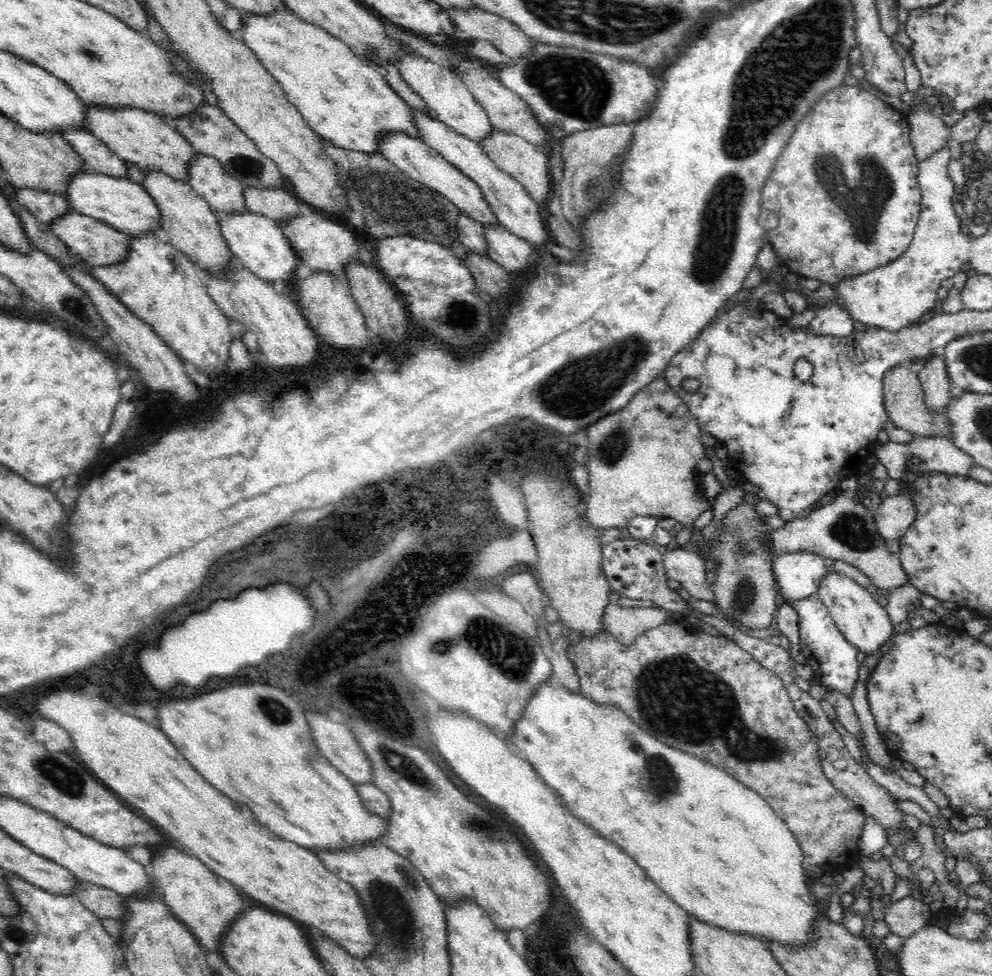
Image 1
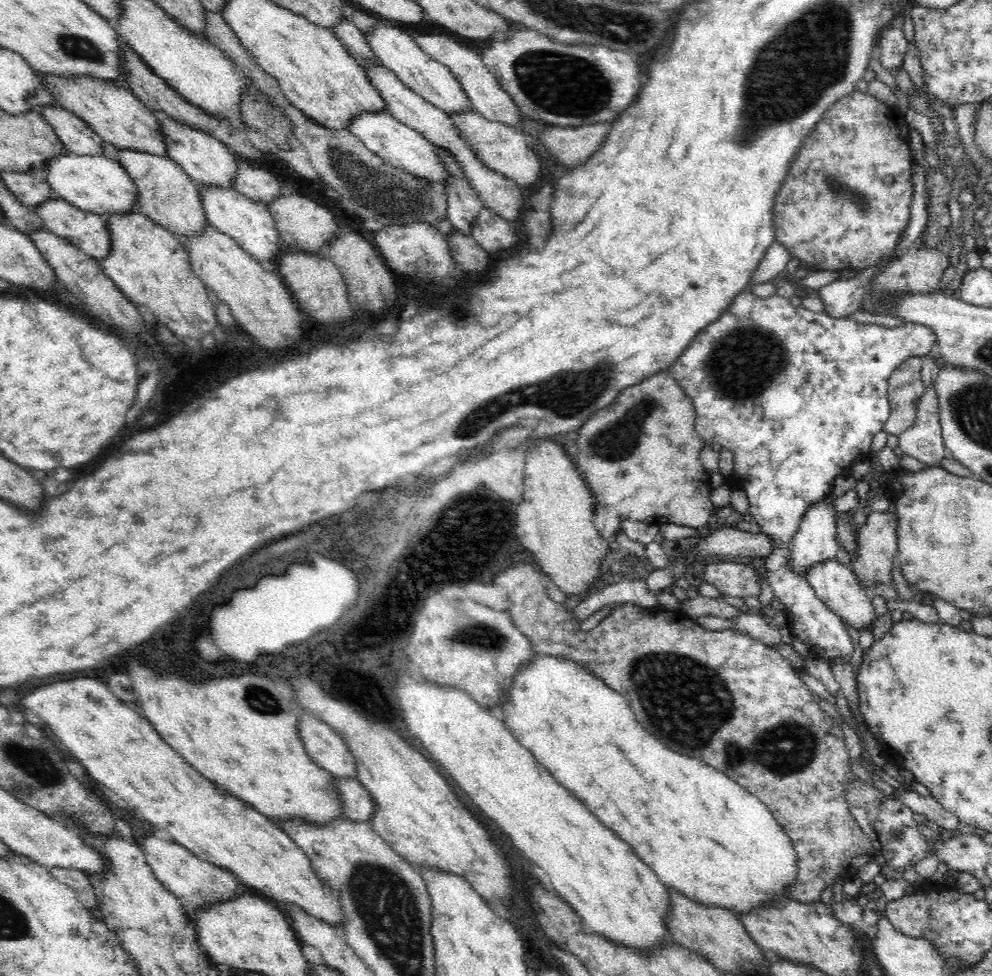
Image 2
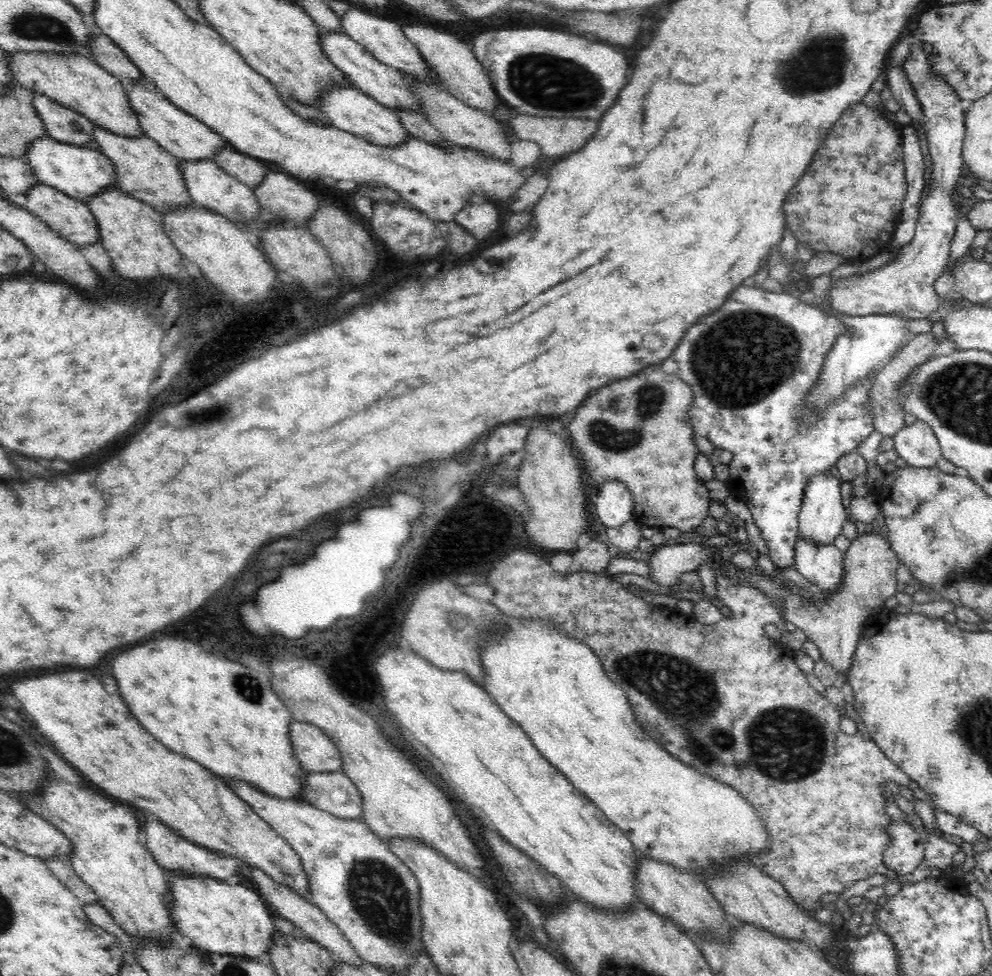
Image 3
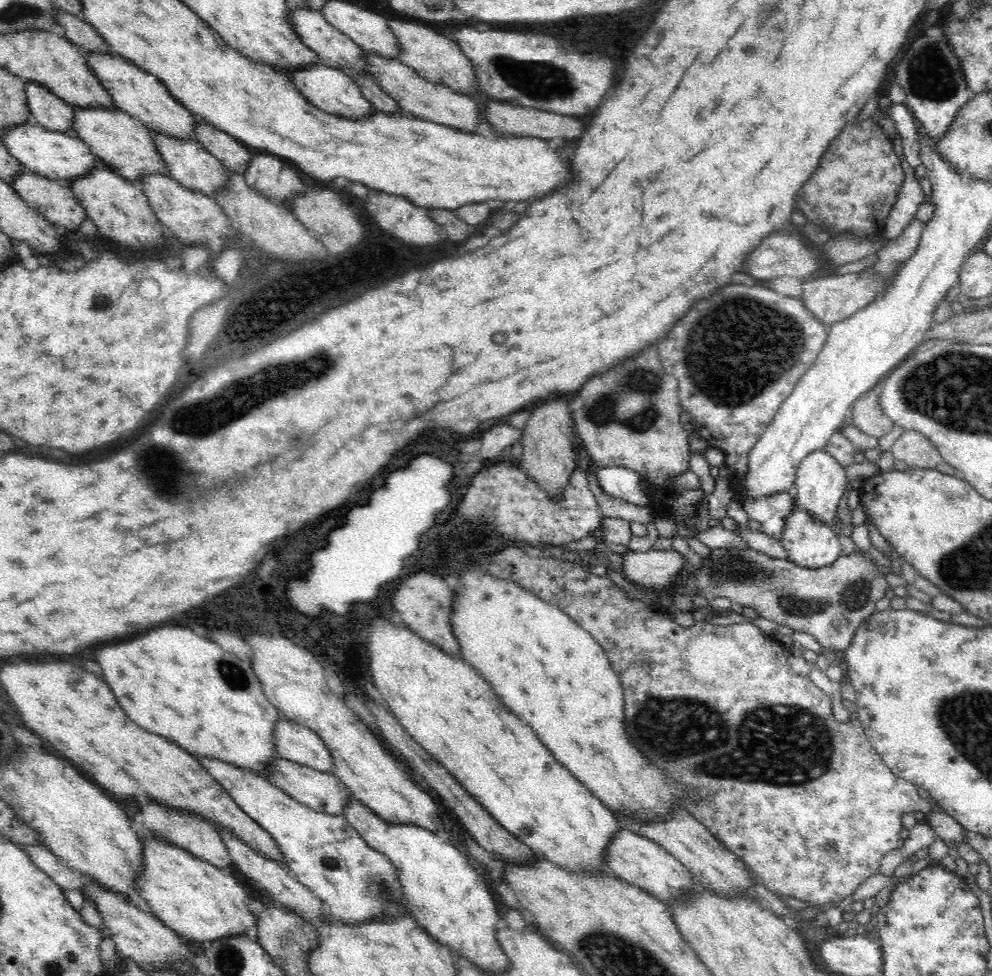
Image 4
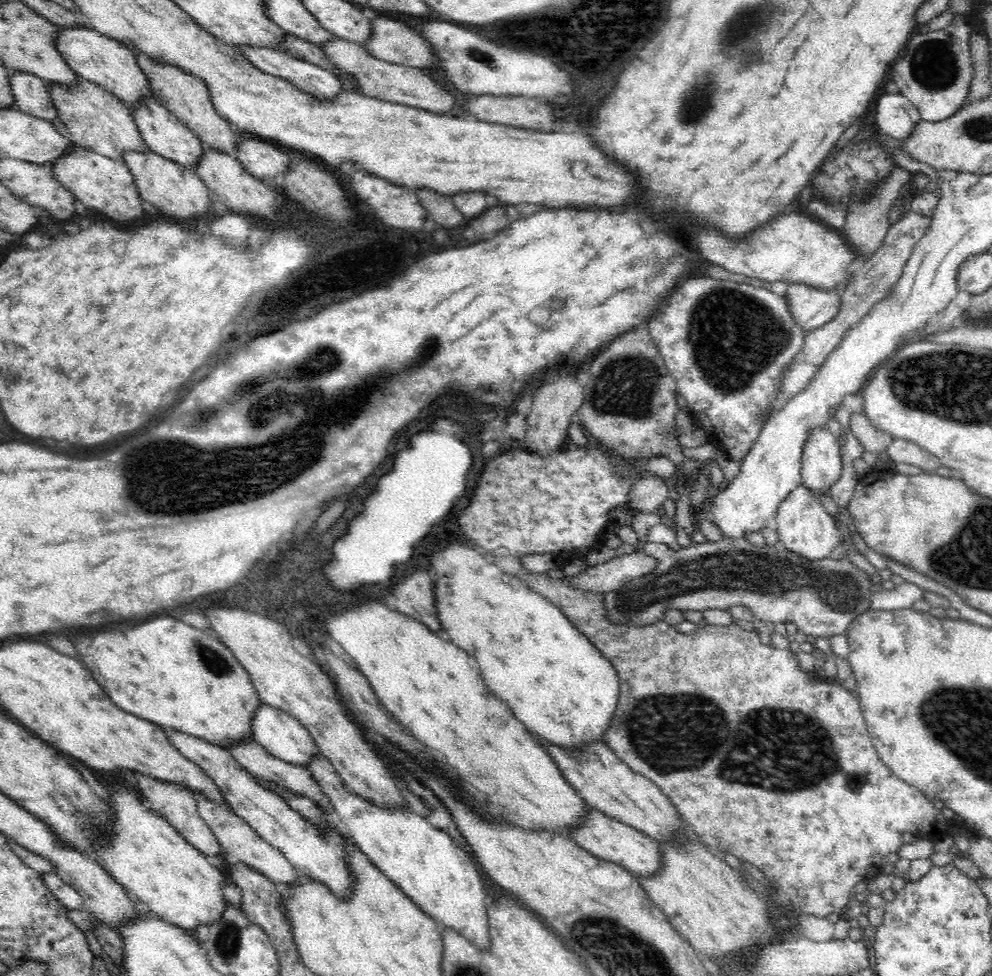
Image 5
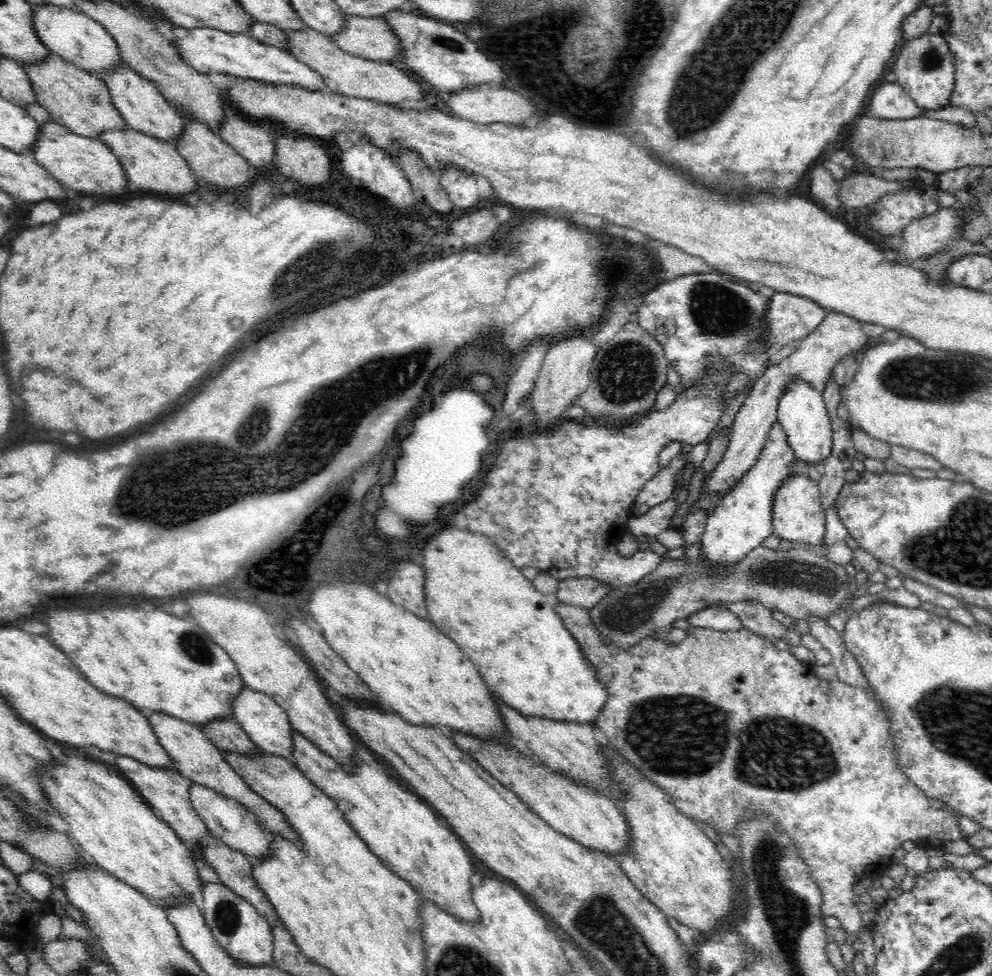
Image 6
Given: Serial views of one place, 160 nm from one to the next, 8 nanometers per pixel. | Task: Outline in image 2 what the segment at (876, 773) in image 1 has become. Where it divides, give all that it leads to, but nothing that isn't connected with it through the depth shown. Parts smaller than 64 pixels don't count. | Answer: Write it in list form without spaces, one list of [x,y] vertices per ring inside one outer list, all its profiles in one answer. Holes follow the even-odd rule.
[[[894,784],[894,789],[894,794],[899,800],[902,800],[914,813],[924,814],[927,818],[926,822],[940,832],[958,828],[961,820],[953,812],[946,810],[935,798],[918,795],[913,789],[904,791],[896,784]]]

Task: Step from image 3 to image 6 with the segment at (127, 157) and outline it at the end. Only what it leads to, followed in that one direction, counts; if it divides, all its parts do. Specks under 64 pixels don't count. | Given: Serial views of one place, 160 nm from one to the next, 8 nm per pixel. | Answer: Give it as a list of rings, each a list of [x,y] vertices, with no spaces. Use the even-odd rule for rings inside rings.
[[[48,53],[46,60],[40,64],[23,64],[22,69],[27,72],[36,100],[51,115],[52,120],[64,125],[73,133],[99,139],[99,134],[105,130],[125,129],[127,122],[113,103],[106,83],[98,76],[92,75],[68,62],[54,53]]]

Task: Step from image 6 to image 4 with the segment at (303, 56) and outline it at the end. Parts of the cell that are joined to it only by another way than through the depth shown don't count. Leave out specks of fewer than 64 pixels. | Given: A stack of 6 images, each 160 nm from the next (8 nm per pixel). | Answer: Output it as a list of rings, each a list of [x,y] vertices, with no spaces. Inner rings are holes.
[[[366,52],[367,72],[388,93],[406,113],[428,120],[436,124],[460,129],[460,131],[476,132],[479,125],[480,112],[478,105],[468,95],[457,93],[450,87],[430,82],[419,72],[392,58],[384,58],[376,53]]]

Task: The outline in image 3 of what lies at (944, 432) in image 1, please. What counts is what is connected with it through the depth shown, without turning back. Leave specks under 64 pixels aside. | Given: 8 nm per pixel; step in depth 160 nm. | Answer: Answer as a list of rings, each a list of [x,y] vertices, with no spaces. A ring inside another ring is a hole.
[[[931,331],[926,333],[915,334],[907,344],[898,351],[884,366],[879,370],[878,374],[873,378],[871,388],[870,409],[874,415],[874,429],[884,437],[894,437],[902,428],[905,428],[904,409],[902,409],[902,398],[900,387],[903,385],[905,378],[914,370],[915,366],[921,365],[924,361],[933,356],[934,350],[938,348],[938,339]]]

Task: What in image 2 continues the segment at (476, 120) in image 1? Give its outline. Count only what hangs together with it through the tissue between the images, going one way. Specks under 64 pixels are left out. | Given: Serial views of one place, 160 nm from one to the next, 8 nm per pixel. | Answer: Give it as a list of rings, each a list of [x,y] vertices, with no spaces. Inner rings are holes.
[[[378,22],[372,30],[365,32],[364,36],[380,63],[394,71],[408,88],[424,97],[430,104],[448,113],[448,116],[472,109],[460,81],[444,64],[425,54],[413,39],[412,32],[400,30],[398,26],[394,26],[394,22],[389,22],[386,26],[383,22]]]

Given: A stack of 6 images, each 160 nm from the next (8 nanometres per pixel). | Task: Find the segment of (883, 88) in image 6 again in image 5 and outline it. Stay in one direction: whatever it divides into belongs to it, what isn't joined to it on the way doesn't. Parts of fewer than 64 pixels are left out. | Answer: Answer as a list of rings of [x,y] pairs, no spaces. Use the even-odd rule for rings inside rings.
[[[886,92],[876,102],[878,131],[897,142],[907,139],[920,119],[918,107],[900,92]]]

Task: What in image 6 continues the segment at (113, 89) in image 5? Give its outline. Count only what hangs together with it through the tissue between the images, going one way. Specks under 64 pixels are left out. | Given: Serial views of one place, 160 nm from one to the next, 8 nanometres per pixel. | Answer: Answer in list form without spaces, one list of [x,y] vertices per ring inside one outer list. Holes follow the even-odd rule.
[[[49,3],[33,6],[33,11],[33,25],[36,34],[50,53],[57,54],[65,62],[92,75],[111,71],[114,67],[123,65],[114,37],[93,18],[84,13]]]

